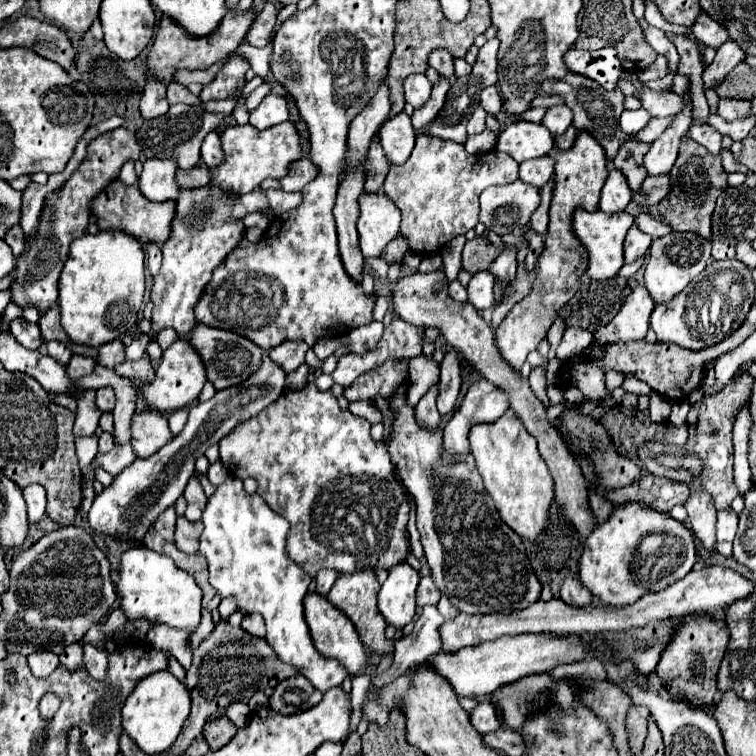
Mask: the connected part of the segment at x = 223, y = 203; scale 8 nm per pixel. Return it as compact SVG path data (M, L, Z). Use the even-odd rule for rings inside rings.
M214 185L180 191L180 197L176 199L174 231L166 247L162 247L162 255L164 255L162 269L158 277L154 277L154 287L150 293L150 299L154 303L154 311L152 311L154 335L158 335L166 327L172 327L179 329L181 338L189 336L190 327L194 327L196 323L194 303L198 301L198 295L202 295L202 287L210 281L214 267L244 237L244 227L240 223L240 217L264 209L268 209L268 203L260 187L246 195L230 195Z

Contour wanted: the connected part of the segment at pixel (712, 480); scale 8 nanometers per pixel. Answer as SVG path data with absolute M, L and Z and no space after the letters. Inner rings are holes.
M742 371L742 381L738 381L738 383L730 381L716 395L702 397L698 403L694 403L690 407L690 409L698 411L698 417L696 417L694 427L690 427L690 437L688 437L688 443L684 445L682 453L688 453L688 455L694 453L702 459L700 475L692 475L686 469L666 469L660 465L654 465L652 471L656 475L664 475L668 479L678 479L678 481L688 483L690 491L706 489L714 497L716 509L730 509L732 499L738 495L738 489L734 487L734 481L732 481L732 425L734 425L736 415L748 403L750 395L752 395L752 385L754 385L754 377L748 371Z

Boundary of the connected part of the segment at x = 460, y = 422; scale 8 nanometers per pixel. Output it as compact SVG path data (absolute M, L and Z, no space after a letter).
M478 379L470 385L462 405L458 407L458 411L452 415L452 419L444 425L444 439L442 439L442 455L440 461L444 467L450 467L454 463L460 461L460 457L470 453L470 443L468 443L468 433L476 423L494 423L500 415L504 415L504 411L508 409L506 403L506 395L502 395L502 391L498 391L498 387L494 387L492 383L488 383L486 379Z

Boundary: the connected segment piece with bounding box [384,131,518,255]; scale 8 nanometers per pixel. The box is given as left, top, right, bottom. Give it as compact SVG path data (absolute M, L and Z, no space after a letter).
M420 131L416 135L416 147L414 147L410 159L404 165L390 167L390 173L388 173L386 183L384 183L384 193L402 211L400 235L408 241L410 251L414 251L418 255L428 255L428 253L436 253L438 249L442 249L452 237L464 235L466 231L476 227L478 215L480 215L478 197L486 187L506 185L506 183L512 183L516 179L518 179L518 163L514 163L514 159L510 159L510 155L500 153L500 151L490 151L490 153L484 153L484 161L480 161L480 157L468 155L464 145L434 139L432 135Z

